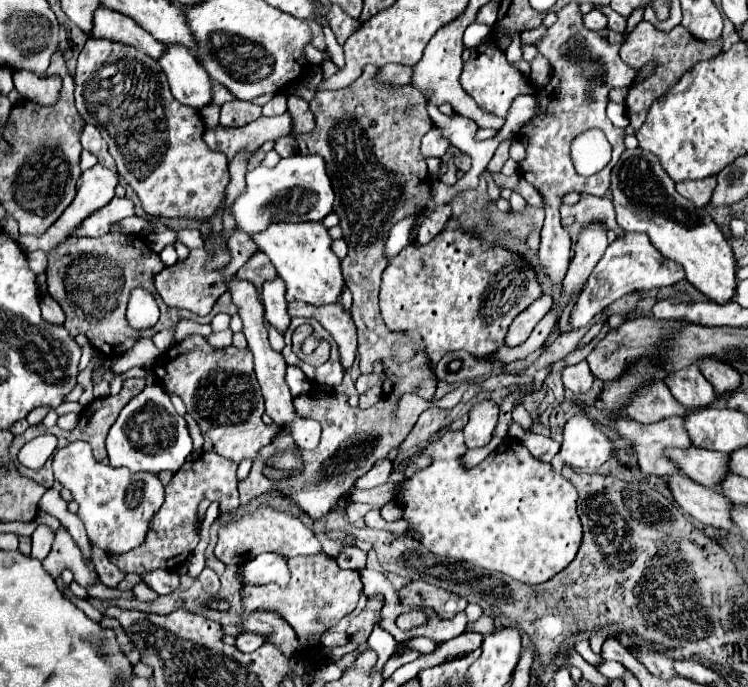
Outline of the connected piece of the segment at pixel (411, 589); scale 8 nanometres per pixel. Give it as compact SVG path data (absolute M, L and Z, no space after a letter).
M410 582L398 592L398 596L400 600L408 600L408 606L424 604L432 608L440 620L450 620L468 606L466 598L460 598L448 590L442 590L426 582Z

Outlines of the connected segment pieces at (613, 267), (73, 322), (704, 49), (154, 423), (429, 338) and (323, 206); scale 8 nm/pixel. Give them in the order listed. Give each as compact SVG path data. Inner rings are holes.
M626 234L622 240L614 240L606 248L606 254L596 264L594 274L588 278L588 284L584 286L578 302L572 308L568 324L572 330L578 330L582 326L588 326L594 316L598 316L612 302L620 300L626 294L632 294L636 290L672 286L680 280L684 280L684 270L676 266L672 260L660 256L660 252L648 242L648 238L644 238L644 234Z
M72 236L72 238L68 238L68 242L64 242L64 246L60 246L60 250L56 250L56 254L50 254L48 268L46 268L48 292L52 298L56 298L56 302L60 302L60 306L66 314L64 328L72 334L72 338L76 338L78 334L86 334L88 340L92 340L92 346L98 352L106 354L108 358L116 358L116 356L124 354L140 338L152 338L156 332L170 328L178 318L190 318L200 324L209 324L218 312L228 312L230 316L238 314L238 306L232 302L230 290L226 290L216 300L214 310L203 317L194 316L186 310L168 308L160 300L158 302L158 306L160 306L158 324L150 330L134 330L128 326L128 320L126 320L128 298L134 288L144 288L156 298L158 294L152 286L152 276L156 272L164 270L166 266L162 264L160 256L148 246L148 242L132 240L132 236L126 236L126 238L122 236L118 242L114 242L112 250L108 250L108 254L104 254L104 260L94 260L96 254L92 254L92 252L94 250L90 246L90 238Z
M642 20L630 32L626 44L620 48L620 58L628 66L632 66L638 74L648 62L654 62L656 66L654 66L652 74L648 78L640 80L638 84L634 84L626 96L626 116L630 120L630 126L634 130L638 130L640 124L644 122L644 114L648 112L652 98L658 98L660 94L664 94L664 90L668 86L672 86L672 82L676 82L676 78L680 78L680 74L684 74L684 70L688 70L690 66L694 66L700 60L714 58L718 52L720 52L720 42L716 46L702 46L702 42L696 42L696 38L692 38L692 34L688 34L680 24L674 26L670 32L662 32L654 24Z
M152 382L122 408L108 432L106 450L112 466L124 466L132 472L176 472L192 452L192 438L186 420L174 410L162 386Z
M444 230L428 244L412 244L400 252L396 262L390 262L382 272L380 314L384 324L396 332L420 332L430 368L436 368L446 352L466 350L474 356L496 352L504 344L504 334L510 322L530 302L540 298L542 290L536 284L532 268L514 252L488 248L466 230Z
M296 154L282 158L274 168L258 166L246 174L246 192L232 204L236 228L246 234L260 232L268 222L320 222L332 212L334 190L328 178L324 158L318 154Z

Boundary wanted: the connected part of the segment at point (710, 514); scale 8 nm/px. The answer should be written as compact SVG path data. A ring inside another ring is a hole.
M670 474L666 478L666 484L674 500L686 514L706 526L732 530L732 520L728 518L732 504L722 494L718 494L716 488L700 486L684 474Z

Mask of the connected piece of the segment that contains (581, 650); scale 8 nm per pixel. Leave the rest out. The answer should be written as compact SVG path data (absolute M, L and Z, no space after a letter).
M580 638L576 644L574 644L574 648L576 648L576 652L586 660L586 662L590 662L590 664L602 664L604 662L604 658L600 658L598 654L594 654L592 650L590 650L590 644L588 644L588 640L586 638Z

